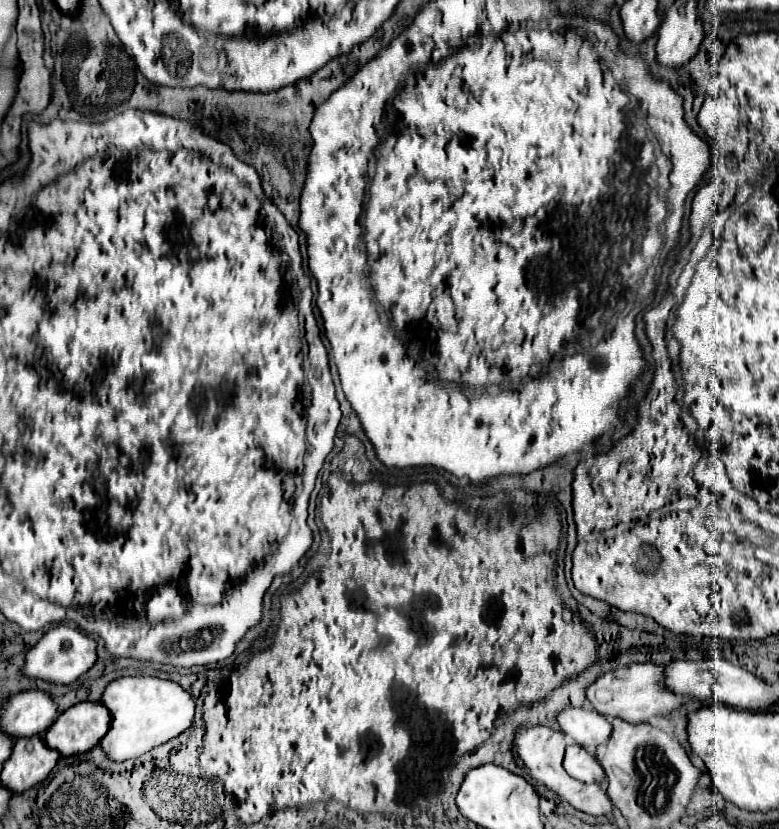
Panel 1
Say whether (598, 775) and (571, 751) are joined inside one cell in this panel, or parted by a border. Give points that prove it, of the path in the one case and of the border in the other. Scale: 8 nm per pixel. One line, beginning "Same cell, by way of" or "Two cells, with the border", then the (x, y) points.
Same cell, by way of (584, 764)

